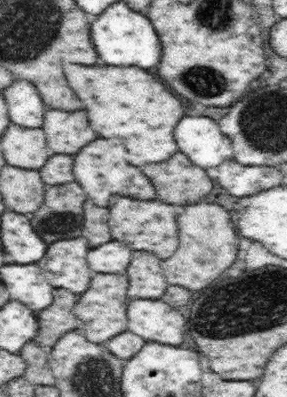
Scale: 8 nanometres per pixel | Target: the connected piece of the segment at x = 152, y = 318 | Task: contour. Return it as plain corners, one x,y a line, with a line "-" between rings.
161,299
130,300
127,317
130,333
146,340
146,343
180,347
184,342
184,316

